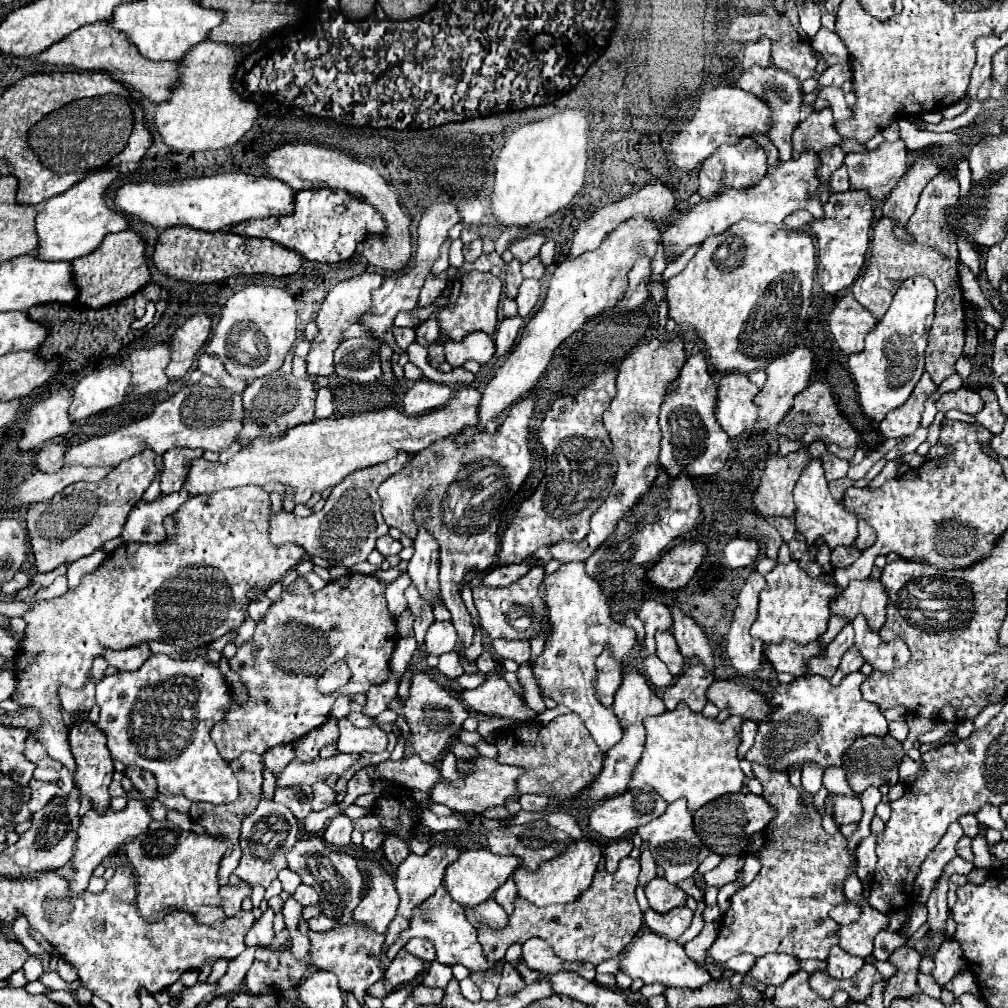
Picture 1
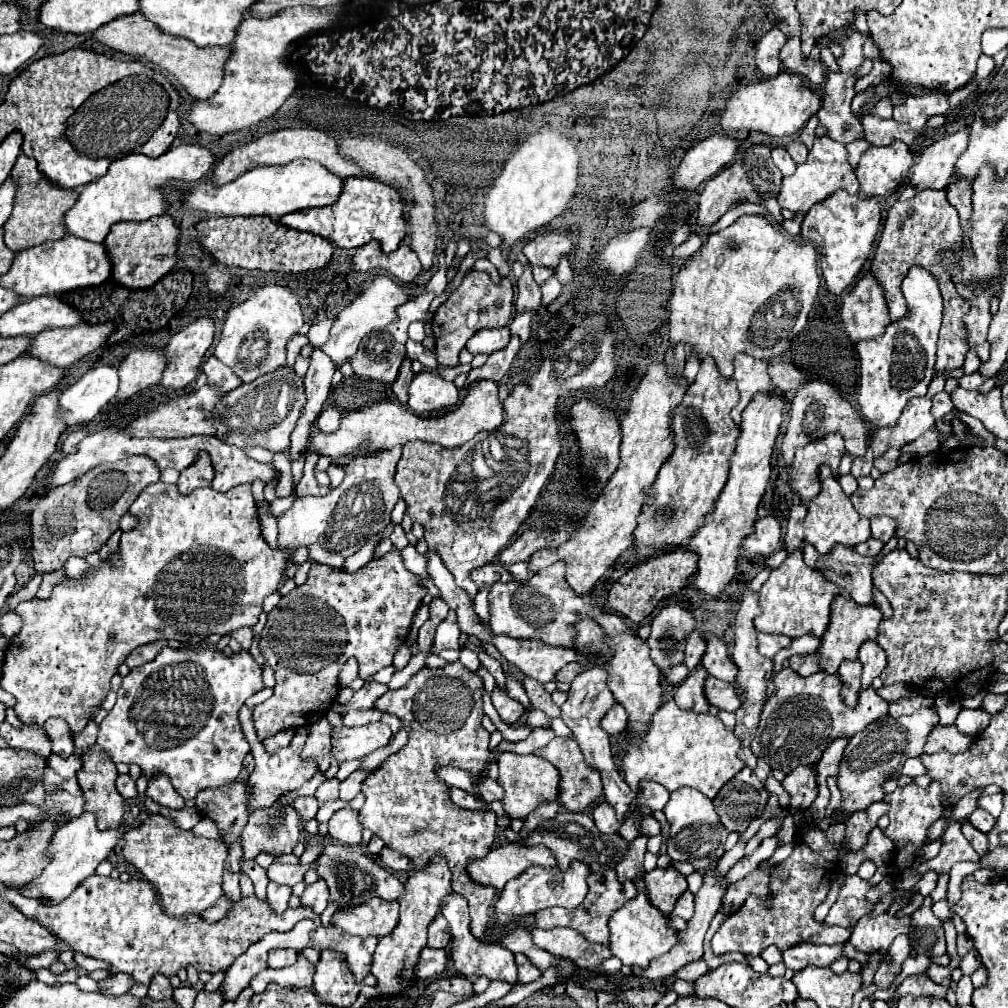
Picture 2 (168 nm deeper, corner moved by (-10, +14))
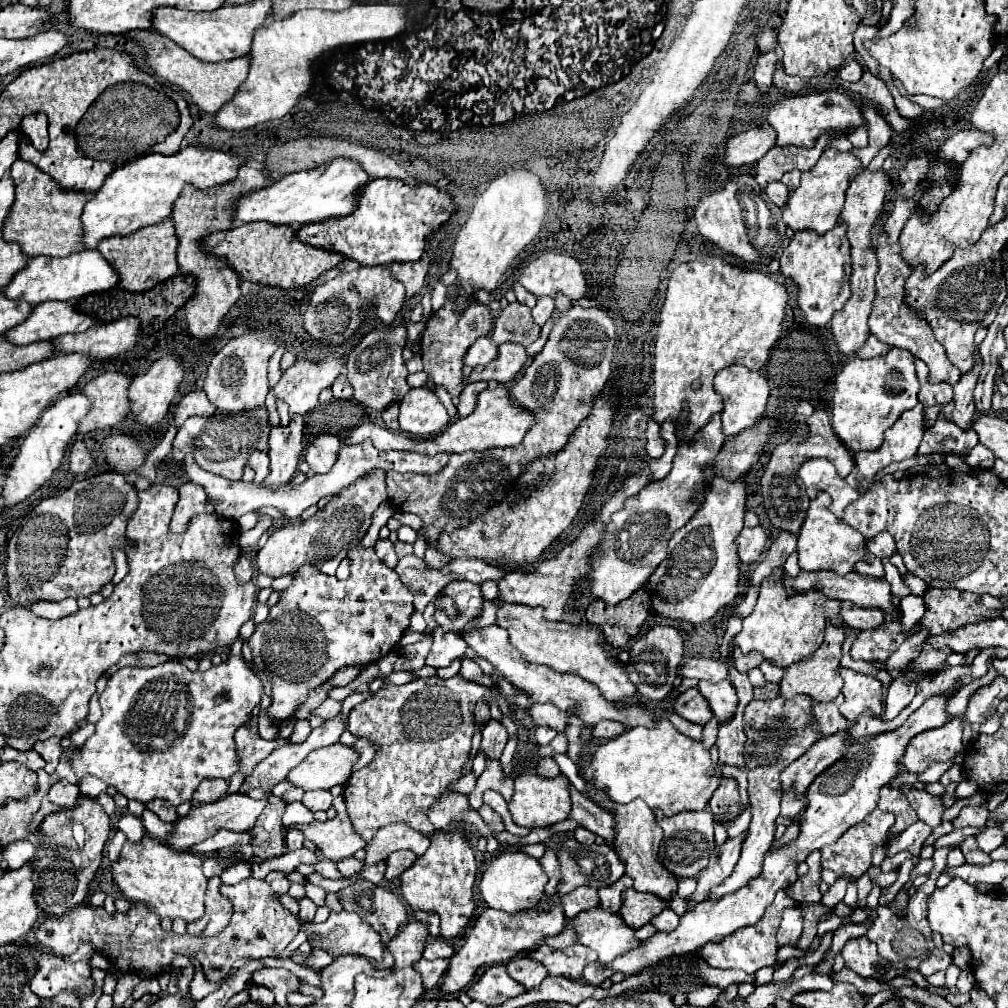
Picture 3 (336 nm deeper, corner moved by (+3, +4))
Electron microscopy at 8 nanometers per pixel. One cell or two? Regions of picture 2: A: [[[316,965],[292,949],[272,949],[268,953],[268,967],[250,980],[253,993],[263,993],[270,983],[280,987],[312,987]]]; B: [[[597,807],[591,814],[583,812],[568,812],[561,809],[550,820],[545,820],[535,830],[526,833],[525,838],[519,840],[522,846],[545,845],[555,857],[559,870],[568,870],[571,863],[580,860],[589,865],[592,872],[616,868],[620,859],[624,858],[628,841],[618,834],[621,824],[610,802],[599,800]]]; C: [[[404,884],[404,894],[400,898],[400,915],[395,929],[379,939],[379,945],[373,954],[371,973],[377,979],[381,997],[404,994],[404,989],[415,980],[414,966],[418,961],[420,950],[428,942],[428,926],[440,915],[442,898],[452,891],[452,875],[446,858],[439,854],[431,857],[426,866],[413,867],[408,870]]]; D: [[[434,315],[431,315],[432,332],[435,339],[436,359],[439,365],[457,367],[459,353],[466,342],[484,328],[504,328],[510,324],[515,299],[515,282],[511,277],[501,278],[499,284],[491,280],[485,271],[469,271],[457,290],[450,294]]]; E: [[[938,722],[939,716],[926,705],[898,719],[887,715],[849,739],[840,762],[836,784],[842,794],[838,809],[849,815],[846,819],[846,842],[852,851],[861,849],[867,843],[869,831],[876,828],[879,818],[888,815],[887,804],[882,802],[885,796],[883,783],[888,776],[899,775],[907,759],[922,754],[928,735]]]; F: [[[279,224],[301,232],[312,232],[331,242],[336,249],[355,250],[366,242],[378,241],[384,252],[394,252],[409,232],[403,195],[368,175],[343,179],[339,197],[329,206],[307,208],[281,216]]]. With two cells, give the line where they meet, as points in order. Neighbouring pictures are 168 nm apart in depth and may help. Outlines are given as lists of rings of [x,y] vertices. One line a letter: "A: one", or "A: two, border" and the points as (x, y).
A: two, border (298, 953), (296, 959), (290, 965), (280, 968), (268, 967)
B: two, border (591, 814), (594, 824), (601, 831), (617, 833)
C: one
D: one
E: two, border (881, 801), (872, 802), (867, 807), (858, 809), (849, 816)
F: one

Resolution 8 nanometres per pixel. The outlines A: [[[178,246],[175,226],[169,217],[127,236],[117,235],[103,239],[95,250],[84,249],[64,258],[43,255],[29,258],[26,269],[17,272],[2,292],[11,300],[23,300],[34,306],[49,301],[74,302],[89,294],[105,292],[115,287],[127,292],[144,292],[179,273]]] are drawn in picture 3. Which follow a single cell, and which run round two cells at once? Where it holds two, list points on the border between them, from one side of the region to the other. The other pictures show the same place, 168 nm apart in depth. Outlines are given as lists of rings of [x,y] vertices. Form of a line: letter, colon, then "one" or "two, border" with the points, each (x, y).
A: two, border (98, 249), (99, 253), (117, 273), (119, 277), (117, 286)

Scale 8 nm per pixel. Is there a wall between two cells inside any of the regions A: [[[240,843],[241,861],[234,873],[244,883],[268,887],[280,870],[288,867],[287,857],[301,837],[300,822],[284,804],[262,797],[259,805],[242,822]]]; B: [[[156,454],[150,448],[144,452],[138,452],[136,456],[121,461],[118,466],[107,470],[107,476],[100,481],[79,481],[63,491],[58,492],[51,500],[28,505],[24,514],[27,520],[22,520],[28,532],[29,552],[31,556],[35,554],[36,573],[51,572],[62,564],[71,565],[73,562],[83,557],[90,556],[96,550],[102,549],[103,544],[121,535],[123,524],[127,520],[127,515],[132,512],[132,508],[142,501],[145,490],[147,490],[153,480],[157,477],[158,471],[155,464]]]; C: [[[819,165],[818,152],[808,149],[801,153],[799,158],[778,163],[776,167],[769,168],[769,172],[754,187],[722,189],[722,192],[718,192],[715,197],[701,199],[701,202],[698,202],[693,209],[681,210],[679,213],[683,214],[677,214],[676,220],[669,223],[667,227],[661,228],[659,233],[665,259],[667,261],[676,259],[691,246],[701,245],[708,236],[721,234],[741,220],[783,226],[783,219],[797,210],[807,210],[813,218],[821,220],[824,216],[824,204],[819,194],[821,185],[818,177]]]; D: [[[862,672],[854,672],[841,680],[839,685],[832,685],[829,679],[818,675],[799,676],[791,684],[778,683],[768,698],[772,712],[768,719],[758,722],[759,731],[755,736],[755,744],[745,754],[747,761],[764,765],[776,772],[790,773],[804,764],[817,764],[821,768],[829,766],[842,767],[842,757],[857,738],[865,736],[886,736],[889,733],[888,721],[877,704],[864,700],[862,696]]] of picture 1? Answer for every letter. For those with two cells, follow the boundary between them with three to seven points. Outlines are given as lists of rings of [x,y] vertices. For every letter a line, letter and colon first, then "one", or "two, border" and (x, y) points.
A: one
B: one
C: one
D: one

